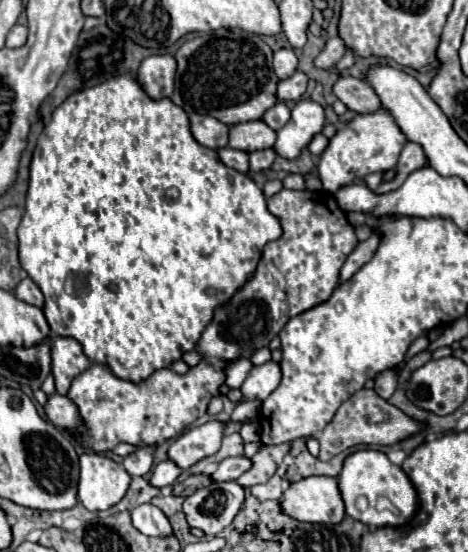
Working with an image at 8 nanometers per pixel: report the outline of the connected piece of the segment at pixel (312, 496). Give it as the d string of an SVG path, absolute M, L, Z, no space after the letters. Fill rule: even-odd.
M305 477L283 493L281 511L297 521L339 523L345 517L345 505L335 477Z

